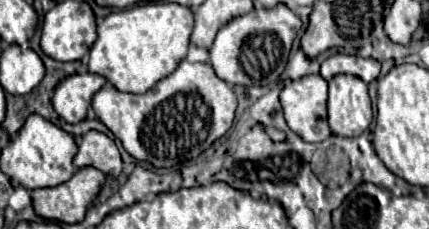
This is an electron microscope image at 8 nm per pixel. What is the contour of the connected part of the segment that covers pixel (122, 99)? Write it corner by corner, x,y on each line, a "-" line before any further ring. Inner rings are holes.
182,61
172,75
158,81
154,89
144,95
122,93
106,83
94,95
92,109
132,157
150,161
148,153
154,149
154,167
174,167
198,157
232,127
236,95
234,89
214,73
210,63

